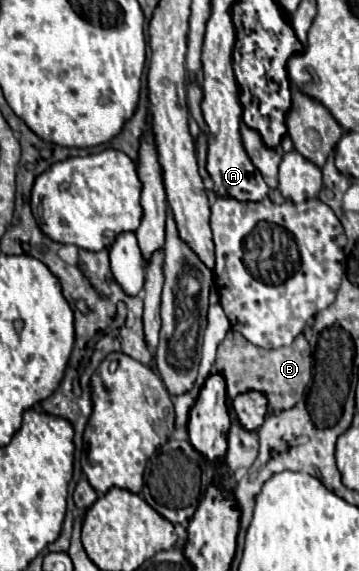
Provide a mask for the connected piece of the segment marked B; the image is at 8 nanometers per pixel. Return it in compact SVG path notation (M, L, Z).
M229 330L225 340L219 344L217 360L215 360L215 374L221 374L227 384L227 400L233 400L239 394L249 390L257 390L267 398L267 414L279 414L281 410L291 410L297 402L303 400L305 388L311 382L311 368L313 368L313 350L305 338L299 334L293 344L281 346L277 350L265 350L253 346L243 334L237 330Z

